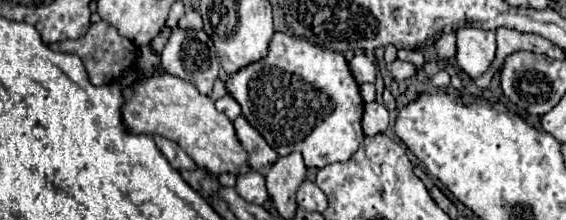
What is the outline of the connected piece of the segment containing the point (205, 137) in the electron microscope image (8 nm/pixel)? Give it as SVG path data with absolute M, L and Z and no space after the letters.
M169 72L151 74L141 78L137 84L123 88L125 104L121 108L125 130L131 134L163 136L179 144L199 168L207 168L213 174L233 172L241 174L247 168L247 152L241 148L231 120L215 110L215 104L197 92L197 88L173 76Z

